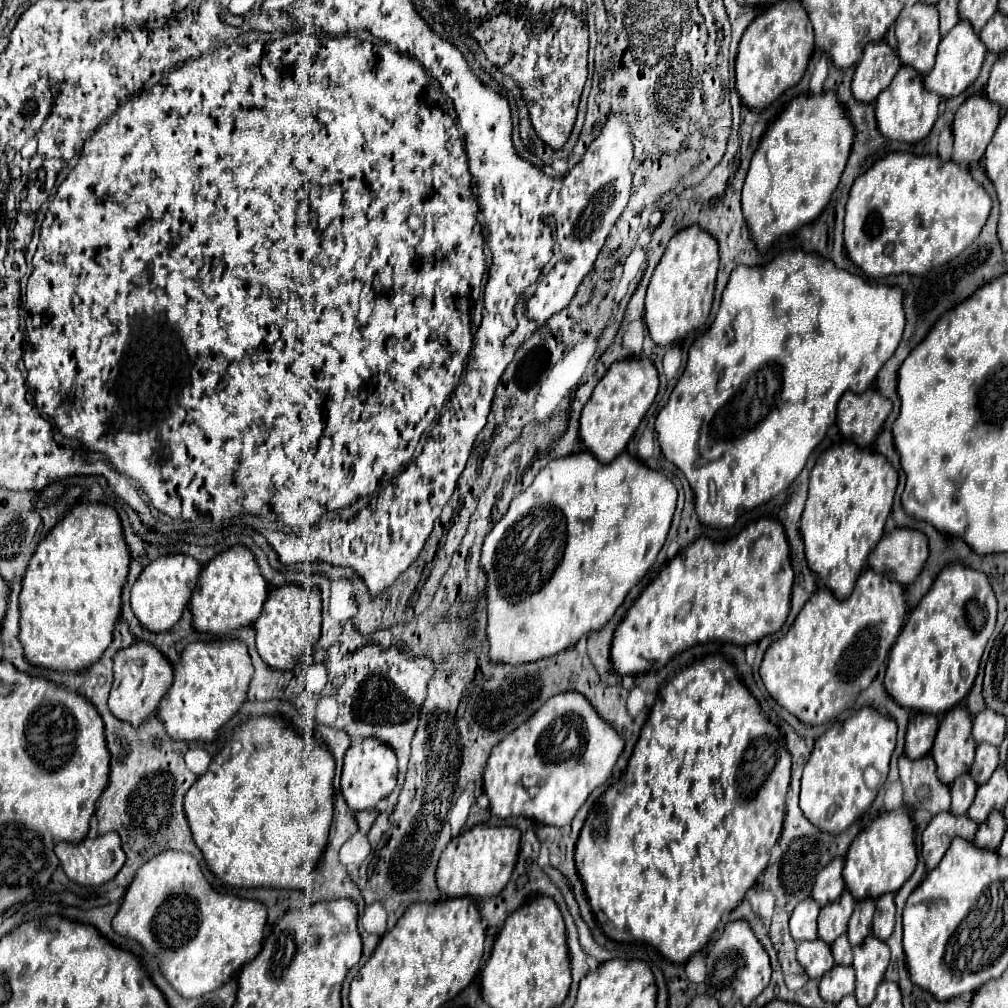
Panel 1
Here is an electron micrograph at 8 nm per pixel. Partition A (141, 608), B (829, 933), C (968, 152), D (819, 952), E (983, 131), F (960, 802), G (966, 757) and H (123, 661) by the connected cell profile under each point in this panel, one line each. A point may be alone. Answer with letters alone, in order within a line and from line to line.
A
B
C E
D
F
G
H

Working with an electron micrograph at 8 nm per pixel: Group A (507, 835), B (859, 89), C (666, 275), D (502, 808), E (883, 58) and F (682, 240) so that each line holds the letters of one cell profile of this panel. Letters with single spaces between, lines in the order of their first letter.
A
B E
C F
D

